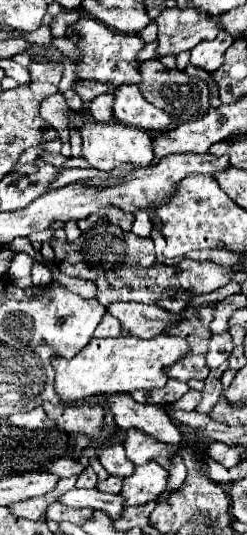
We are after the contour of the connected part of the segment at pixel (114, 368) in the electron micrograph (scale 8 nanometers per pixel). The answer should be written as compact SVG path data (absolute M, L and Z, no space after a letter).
M161 334L151 340L137 336L117 338L93 338L75 358L53 358L55 368L55 392L63 402L77 402L93 394L133 392L139 388L163 388L167 384L165 370L185 358L189 344L183 338Z

